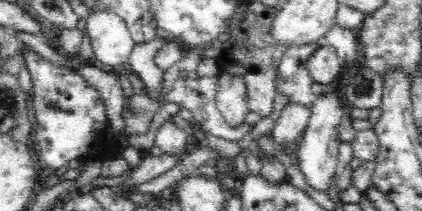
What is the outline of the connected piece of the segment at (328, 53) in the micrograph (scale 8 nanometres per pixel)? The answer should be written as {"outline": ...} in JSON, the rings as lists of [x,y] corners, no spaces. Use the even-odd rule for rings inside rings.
{"outline":[[[322,45],[308,59],[307,69],[311,79],[319,84],[329,84],[341,75],[342,59],[338,57],[335,47]]]}

